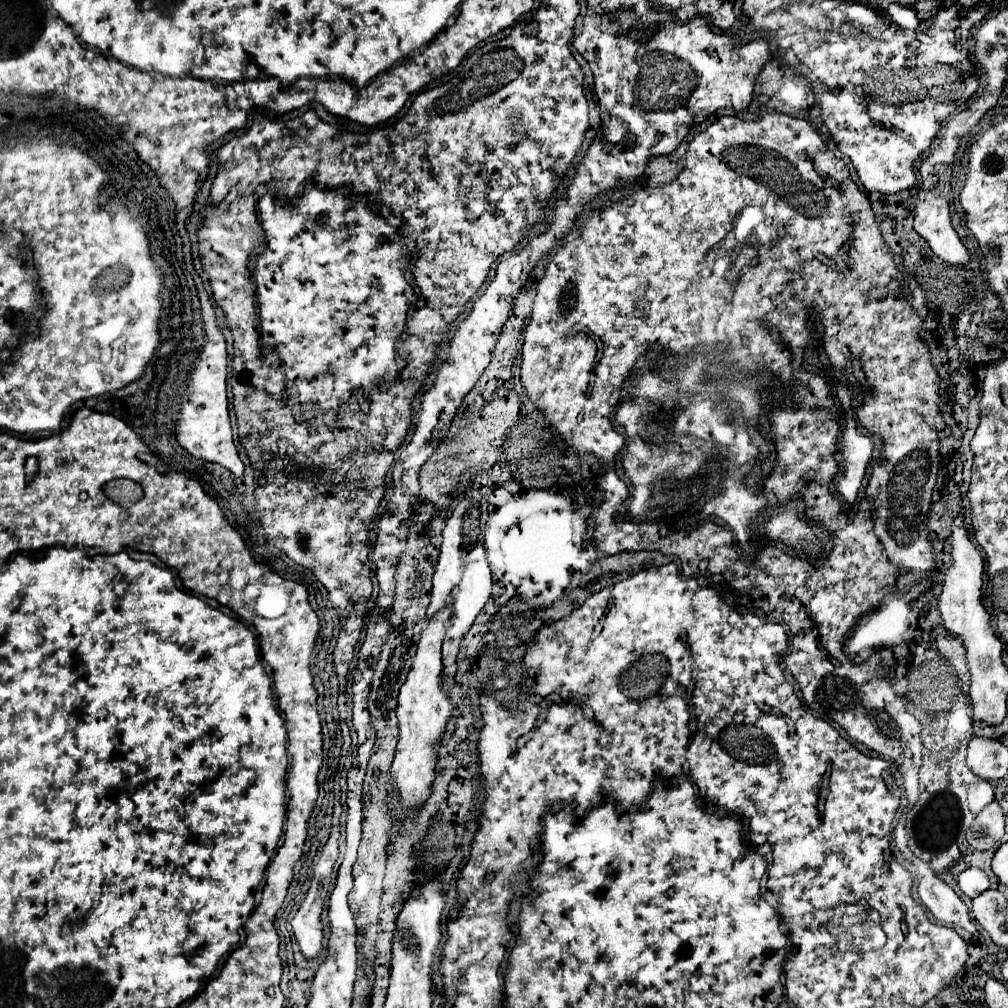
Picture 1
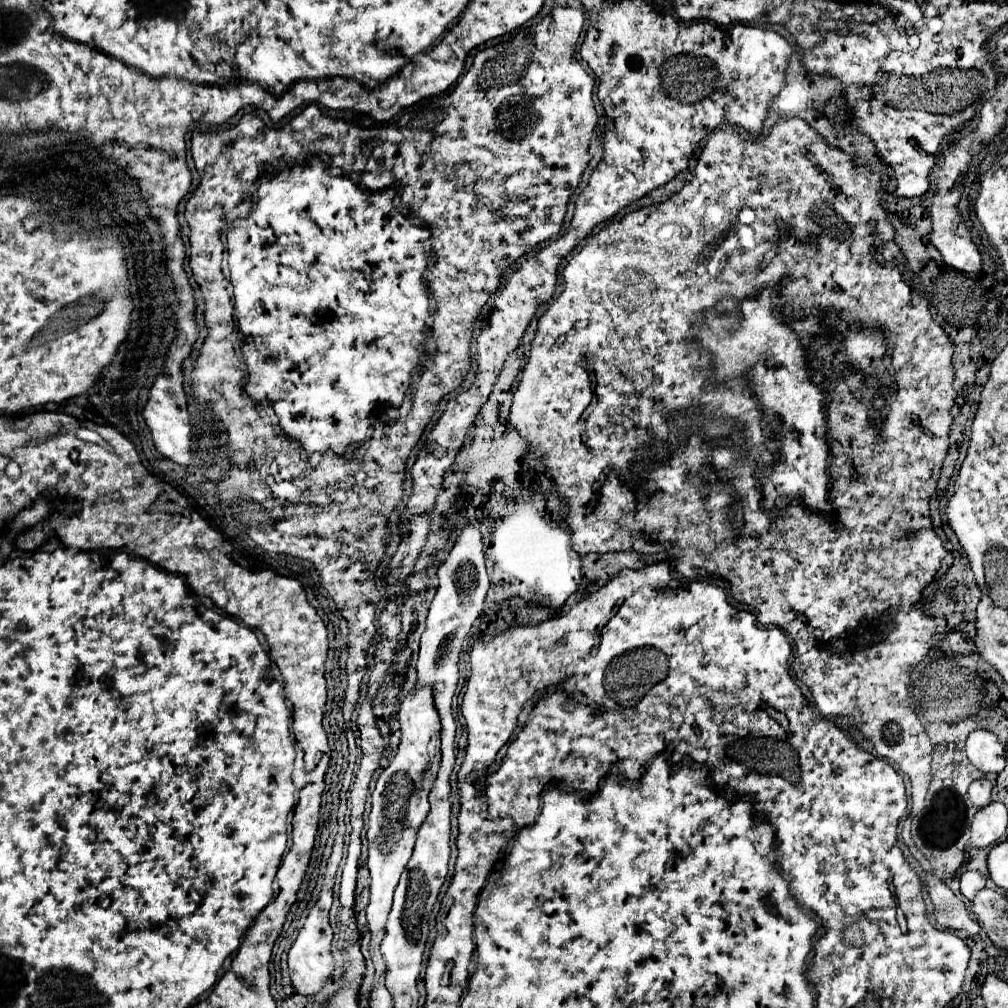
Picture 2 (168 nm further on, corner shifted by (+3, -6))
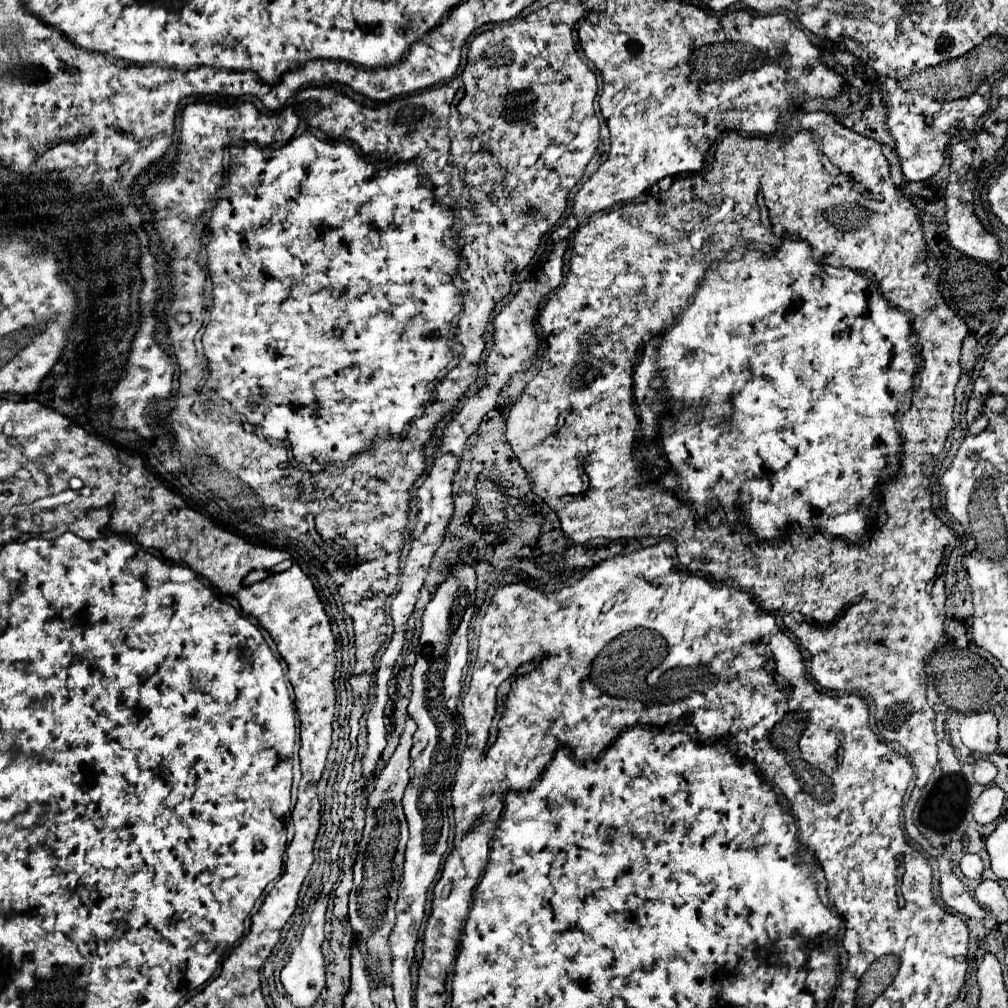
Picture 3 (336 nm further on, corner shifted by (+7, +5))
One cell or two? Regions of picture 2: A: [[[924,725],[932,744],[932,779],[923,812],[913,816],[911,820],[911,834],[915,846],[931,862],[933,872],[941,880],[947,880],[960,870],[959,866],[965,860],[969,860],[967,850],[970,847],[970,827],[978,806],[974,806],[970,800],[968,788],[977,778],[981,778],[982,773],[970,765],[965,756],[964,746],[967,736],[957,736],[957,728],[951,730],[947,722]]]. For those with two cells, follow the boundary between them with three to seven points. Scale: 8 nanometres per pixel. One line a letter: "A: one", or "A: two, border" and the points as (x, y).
A: one

